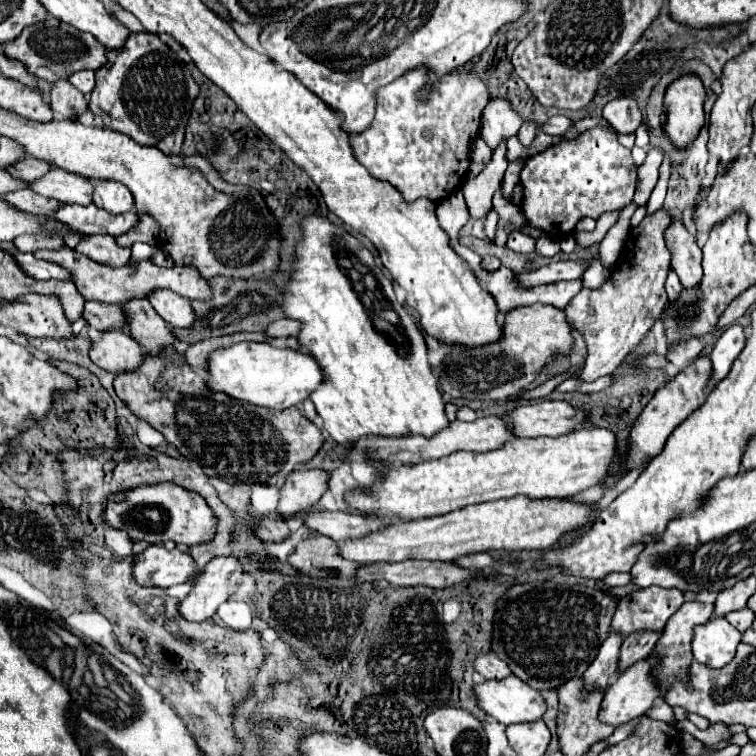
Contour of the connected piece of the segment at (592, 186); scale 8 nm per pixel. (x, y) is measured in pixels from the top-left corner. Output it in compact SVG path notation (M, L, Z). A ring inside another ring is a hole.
M591 128L575 140L563 140L527 158L521 170L521 210L529 226L565 238L573 232L579 218L591 216L597 220L603 212L627 206L635 194L635 182L637 168L631 160L631 150L617 142L613 130Z

